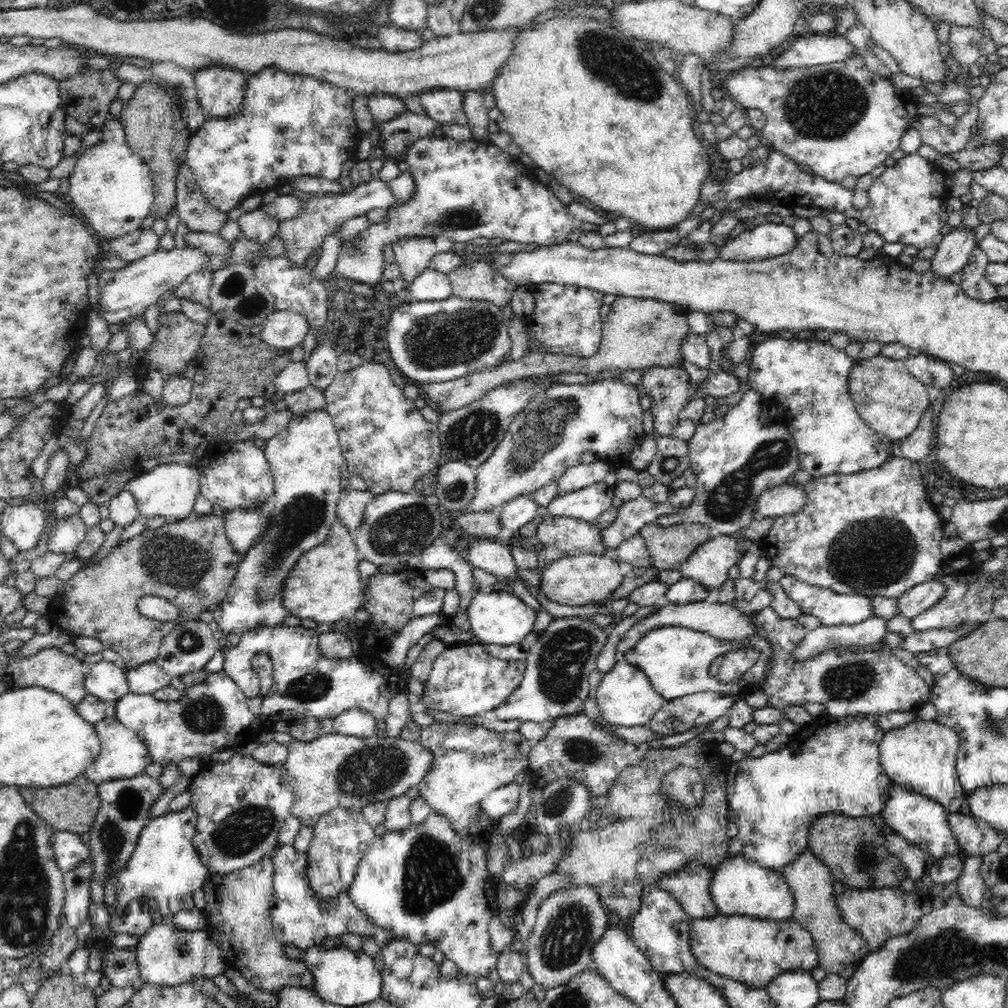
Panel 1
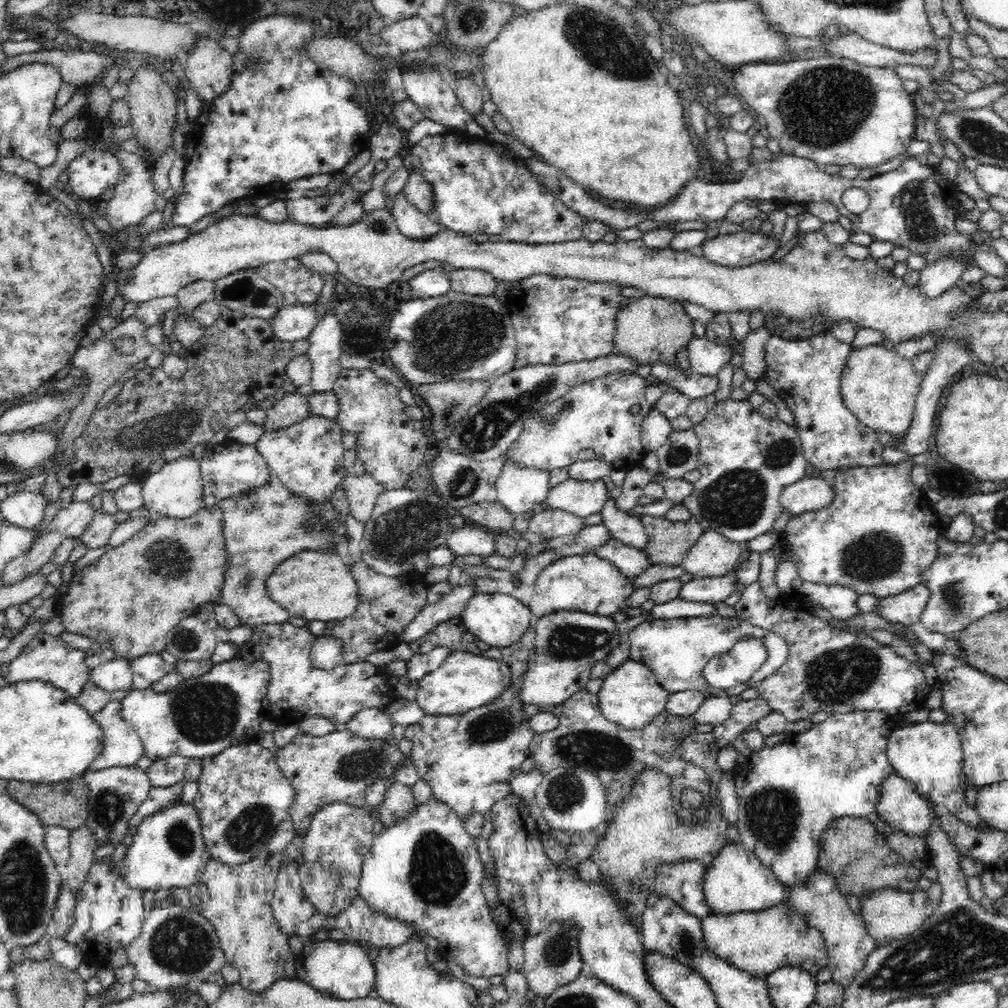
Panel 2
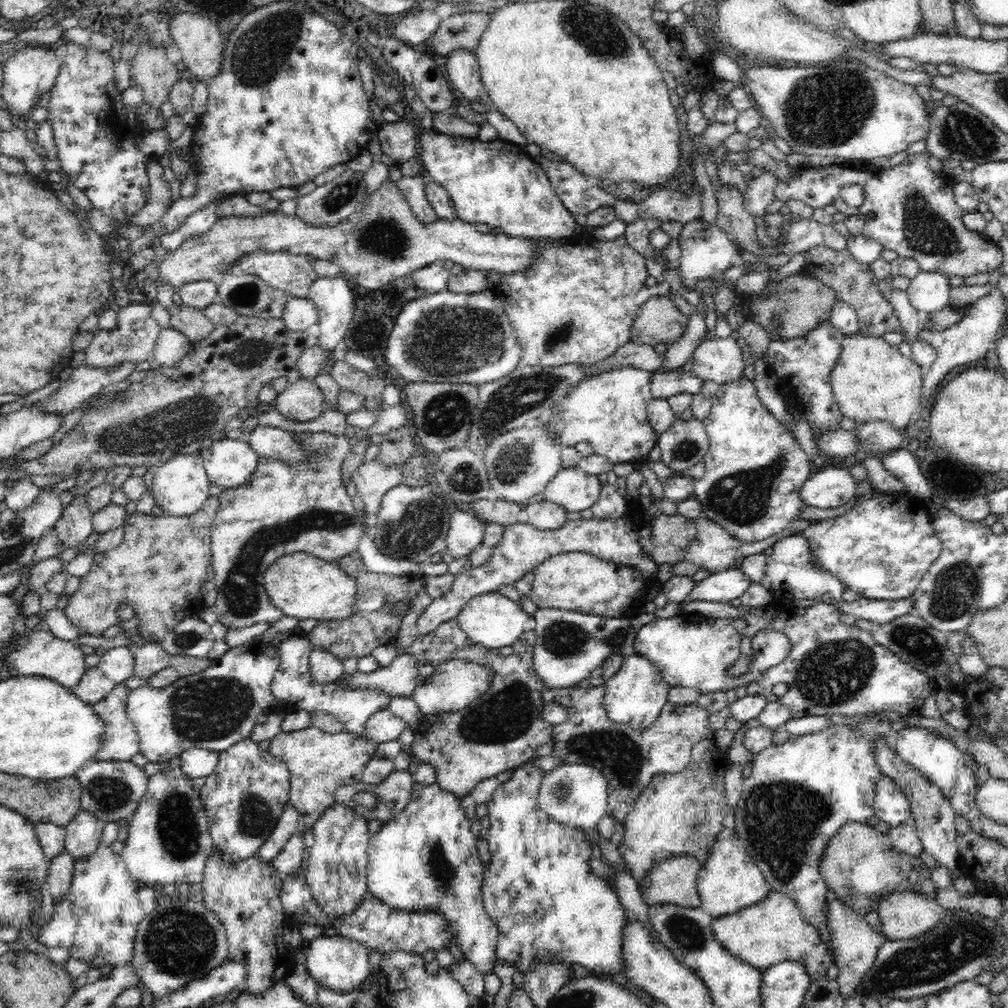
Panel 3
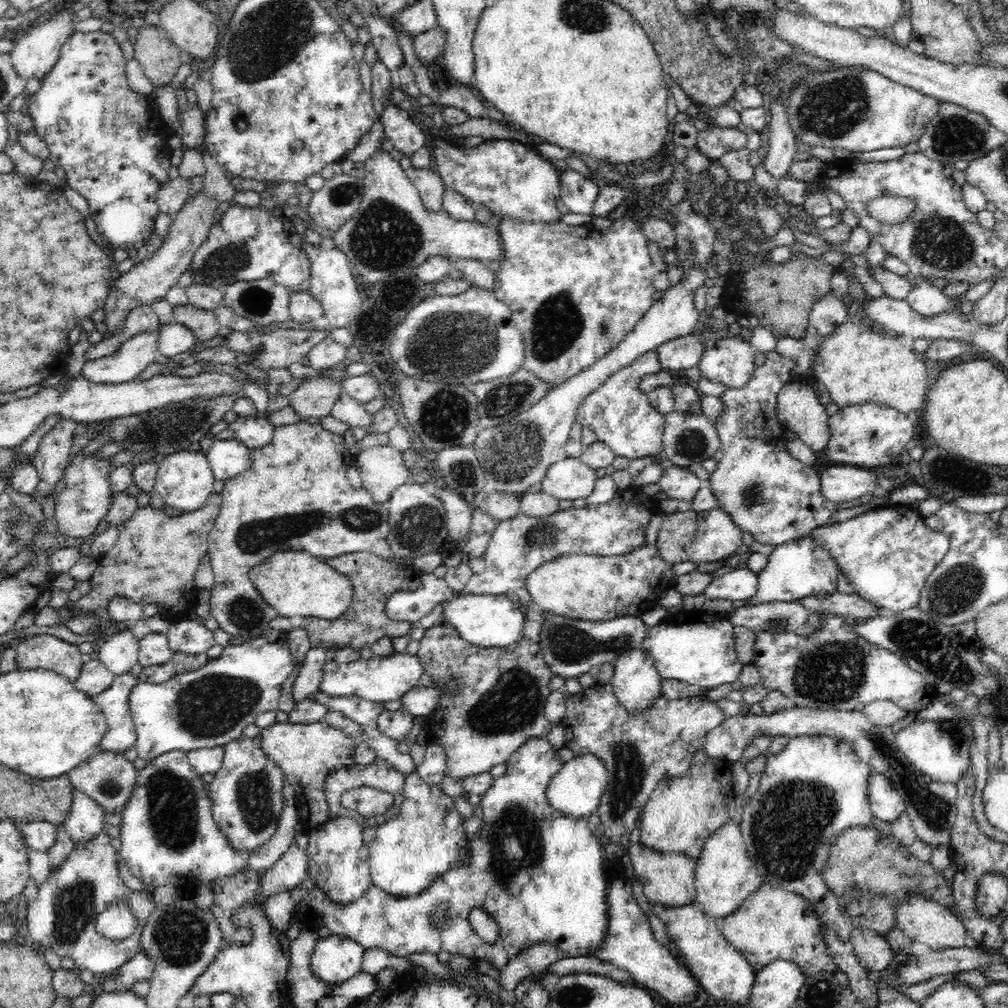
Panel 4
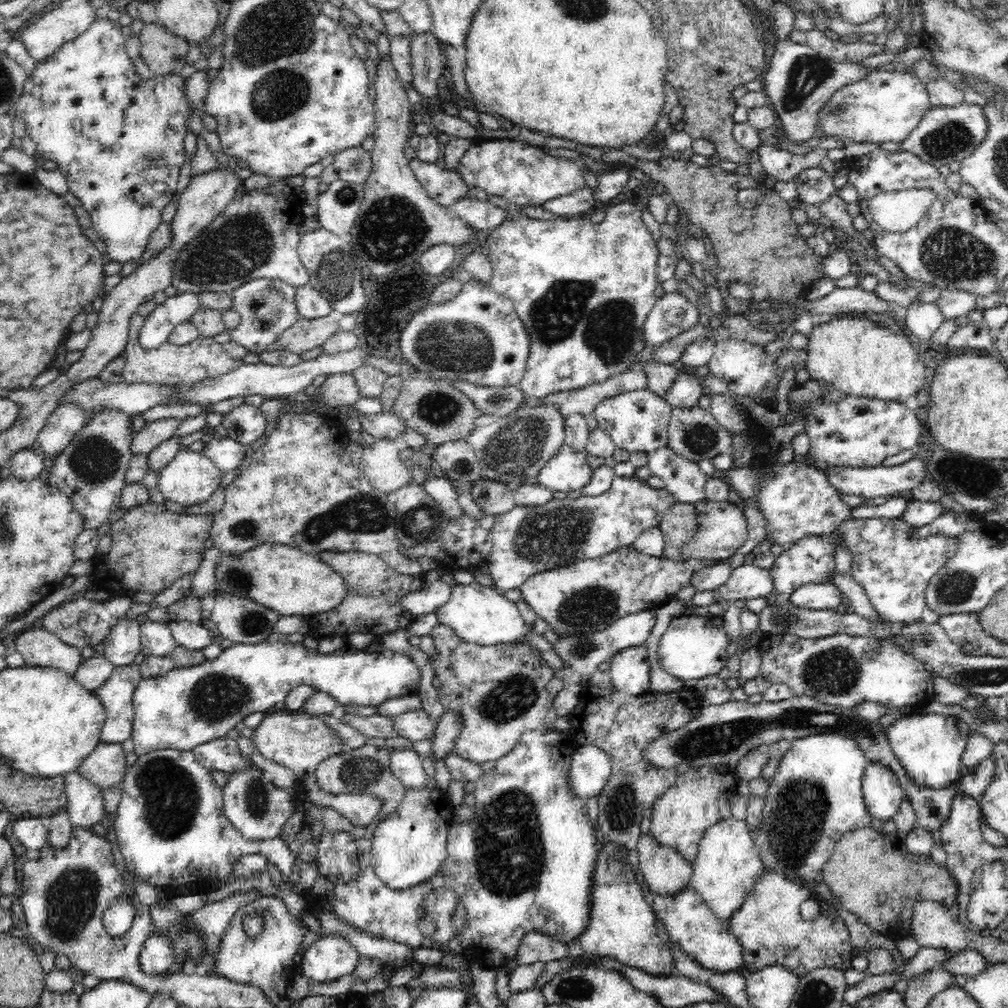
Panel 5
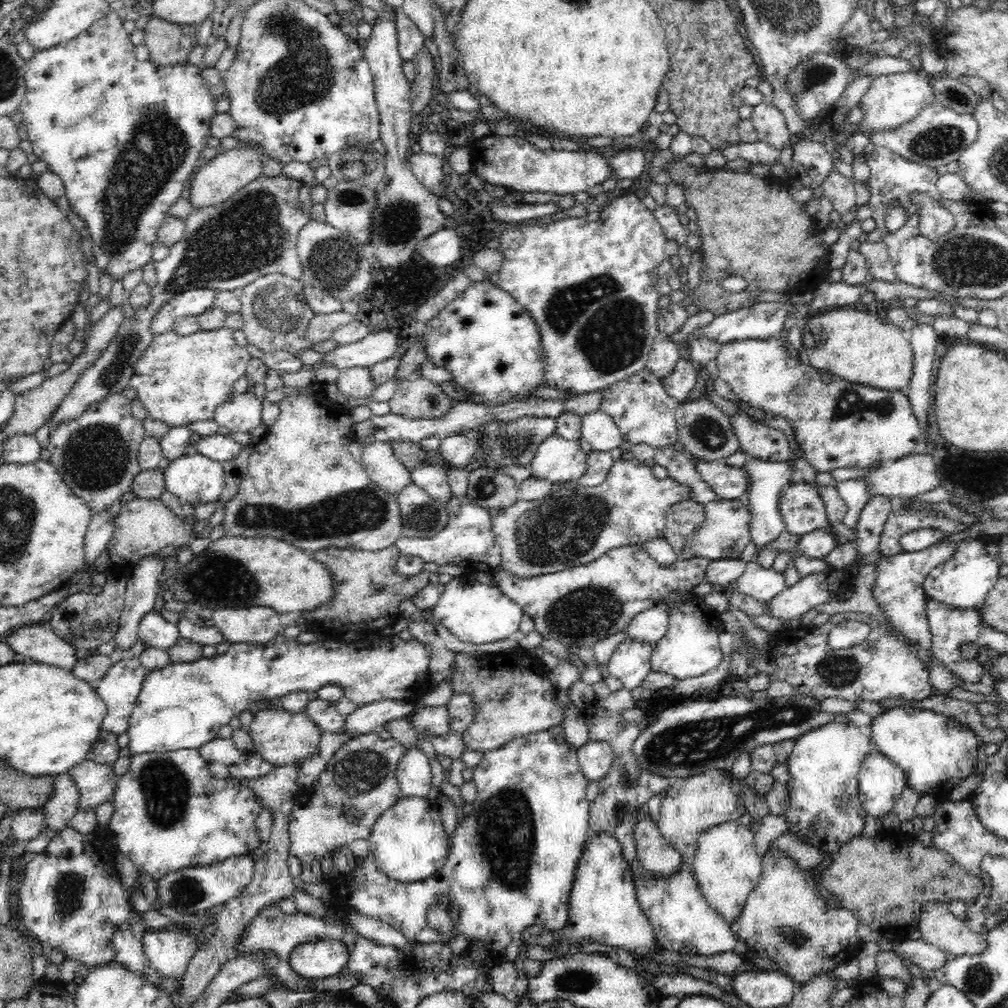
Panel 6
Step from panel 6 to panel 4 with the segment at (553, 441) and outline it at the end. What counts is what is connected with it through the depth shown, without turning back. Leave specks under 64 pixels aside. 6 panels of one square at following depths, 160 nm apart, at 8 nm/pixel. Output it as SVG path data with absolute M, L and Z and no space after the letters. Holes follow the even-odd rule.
M581 457L555 462L548 468L541 480L542 491L558 500L586 498L595 487L595 470L590 468Z

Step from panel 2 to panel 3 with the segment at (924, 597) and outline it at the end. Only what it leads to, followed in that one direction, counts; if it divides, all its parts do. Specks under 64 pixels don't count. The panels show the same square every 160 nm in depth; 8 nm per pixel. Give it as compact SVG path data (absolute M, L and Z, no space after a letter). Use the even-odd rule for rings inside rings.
M913 596L896 600L870 600L860 597L851 603L844 600L836 603L836 608L840 613L870 621L876 627L906 616L914 606Z

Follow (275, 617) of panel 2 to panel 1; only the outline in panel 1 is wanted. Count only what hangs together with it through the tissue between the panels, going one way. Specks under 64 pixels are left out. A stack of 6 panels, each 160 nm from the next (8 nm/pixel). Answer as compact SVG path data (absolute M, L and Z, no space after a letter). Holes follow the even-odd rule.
M262 505L255 509L234 509L225 514L225 526L228 540L244 558L250 546L254 546L268 526L268 517L264 517Z

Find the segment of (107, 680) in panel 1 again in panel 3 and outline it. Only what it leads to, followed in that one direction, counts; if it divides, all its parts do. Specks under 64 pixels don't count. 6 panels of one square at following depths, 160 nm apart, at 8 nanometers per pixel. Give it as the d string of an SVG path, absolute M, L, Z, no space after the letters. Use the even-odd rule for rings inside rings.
M124 644L108 645L97 668L115 685L125 682L135 674L134 652Z

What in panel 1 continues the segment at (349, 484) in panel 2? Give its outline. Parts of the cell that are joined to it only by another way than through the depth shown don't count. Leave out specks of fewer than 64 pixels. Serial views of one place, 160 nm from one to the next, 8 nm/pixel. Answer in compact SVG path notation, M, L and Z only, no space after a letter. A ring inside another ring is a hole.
M344 489L340 493L338 506L336 508L336 520L344 525L344 528L355 535L361 519L364 518L364 508L375 496L366 490Z

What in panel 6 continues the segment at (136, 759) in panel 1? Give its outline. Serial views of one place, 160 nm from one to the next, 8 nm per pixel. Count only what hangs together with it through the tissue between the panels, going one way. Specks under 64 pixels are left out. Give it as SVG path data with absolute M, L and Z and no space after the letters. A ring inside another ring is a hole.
M130 655L113 664L106 676L94 686L107 706L102 729L116 736L127 732L132 711L148 674L139 658Z

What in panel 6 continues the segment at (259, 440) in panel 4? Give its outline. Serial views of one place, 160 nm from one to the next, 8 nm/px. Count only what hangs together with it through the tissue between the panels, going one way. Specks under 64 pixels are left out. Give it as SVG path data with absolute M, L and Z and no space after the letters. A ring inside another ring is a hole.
M254 391L240 393L216 408L213 420L231 433L251 432L262 424L262 408L262 400L254 395Z

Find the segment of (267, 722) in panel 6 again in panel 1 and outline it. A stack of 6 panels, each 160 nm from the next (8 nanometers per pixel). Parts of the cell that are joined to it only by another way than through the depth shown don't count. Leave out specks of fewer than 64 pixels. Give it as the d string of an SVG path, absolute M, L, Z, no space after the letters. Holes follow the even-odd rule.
M336 732L315 738L312 742L301 742L293 738L287 746L287 760L279 766L288 784L292 785L294 802L291 815L301 822L301 826L314 826L325 812L333 808L344 807L361 811L367 804L378 800L390 801L404 794L412 786L418 786L434 764L434 755L419 743L408 739L392 738L383 733L366 738L344 736Z

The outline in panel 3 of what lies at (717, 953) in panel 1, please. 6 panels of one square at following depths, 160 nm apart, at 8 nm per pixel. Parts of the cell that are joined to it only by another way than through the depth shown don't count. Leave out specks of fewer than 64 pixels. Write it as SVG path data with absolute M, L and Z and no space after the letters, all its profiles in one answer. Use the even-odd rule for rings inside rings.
M772 891L763 901L728 916L712 920L712 933L716 941L733 957L764 970L784 961L798 961L811 976L811 980L824 977L832 966L833 956L827 953L827 946L819 931L803 917L800 907L786 894Z

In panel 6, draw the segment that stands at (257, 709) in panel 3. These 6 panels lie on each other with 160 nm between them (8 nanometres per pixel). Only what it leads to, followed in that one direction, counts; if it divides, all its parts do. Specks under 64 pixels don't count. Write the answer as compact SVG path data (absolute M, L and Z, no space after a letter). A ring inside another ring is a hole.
M278 634L271 642L264 645L252 645L247 643L232 643L228 652L226 654L217 655L216 657L210 658L200 658L194 662L187 663L168 663L165 667L160 670L152 670L146 676L143 686L141 688L140 695L137 698L136 706L132 711L127 733L129 734L130 744L128 744L128 749L130 749L130 755L138 755L143 753L152 753L153 751L163 751L169 752L181 749L200 749L200 746L215 740L218 738L218 731L222 726L226 726L228 722L231 721L232 717L239 716L246 710L246 706L250 702L256 702L256 700L264 700L264 698L280 698L281 696L286 696L286 694L291 694L292 692L304 691L308 694L314 695L320 688L324 686L330 686L334 684L335 686L340 686L344 690L344 696L350 698L354 704L357 706L372 704L373 702L379 700L406 700L416 702L423 693L426 686L426 681L429 677L429 664L431 660L431 649L427 648L423 643L417 642L415 639L410 640L410 642L404 642L398 635L389 636L387 638L378 638L378 640L372 640L368 644L368 648L359 649L356 647L357 642L345 642L337 640L319 640L313 644L300 644L296 639L287 639L283 637L283 634Z

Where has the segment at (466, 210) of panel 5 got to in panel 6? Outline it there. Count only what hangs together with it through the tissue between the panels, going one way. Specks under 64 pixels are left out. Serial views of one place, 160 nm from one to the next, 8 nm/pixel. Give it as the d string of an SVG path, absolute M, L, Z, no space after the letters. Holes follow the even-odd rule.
M555 202L548 204L525 204L516 203L515 205L491 205L490 211L495 220L501 222L535 222L541 217L555 214L559 211L559 206Z

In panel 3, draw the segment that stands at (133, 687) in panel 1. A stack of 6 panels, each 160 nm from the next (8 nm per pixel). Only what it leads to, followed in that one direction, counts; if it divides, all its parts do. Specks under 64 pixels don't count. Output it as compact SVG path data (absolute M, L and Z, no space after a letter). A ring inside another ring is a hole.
M138 644L134 651L135 670L134 677L142 679L144 684L148 678L160 673L164 668L168 668L171 655L165 653L164 648L159 644Z

